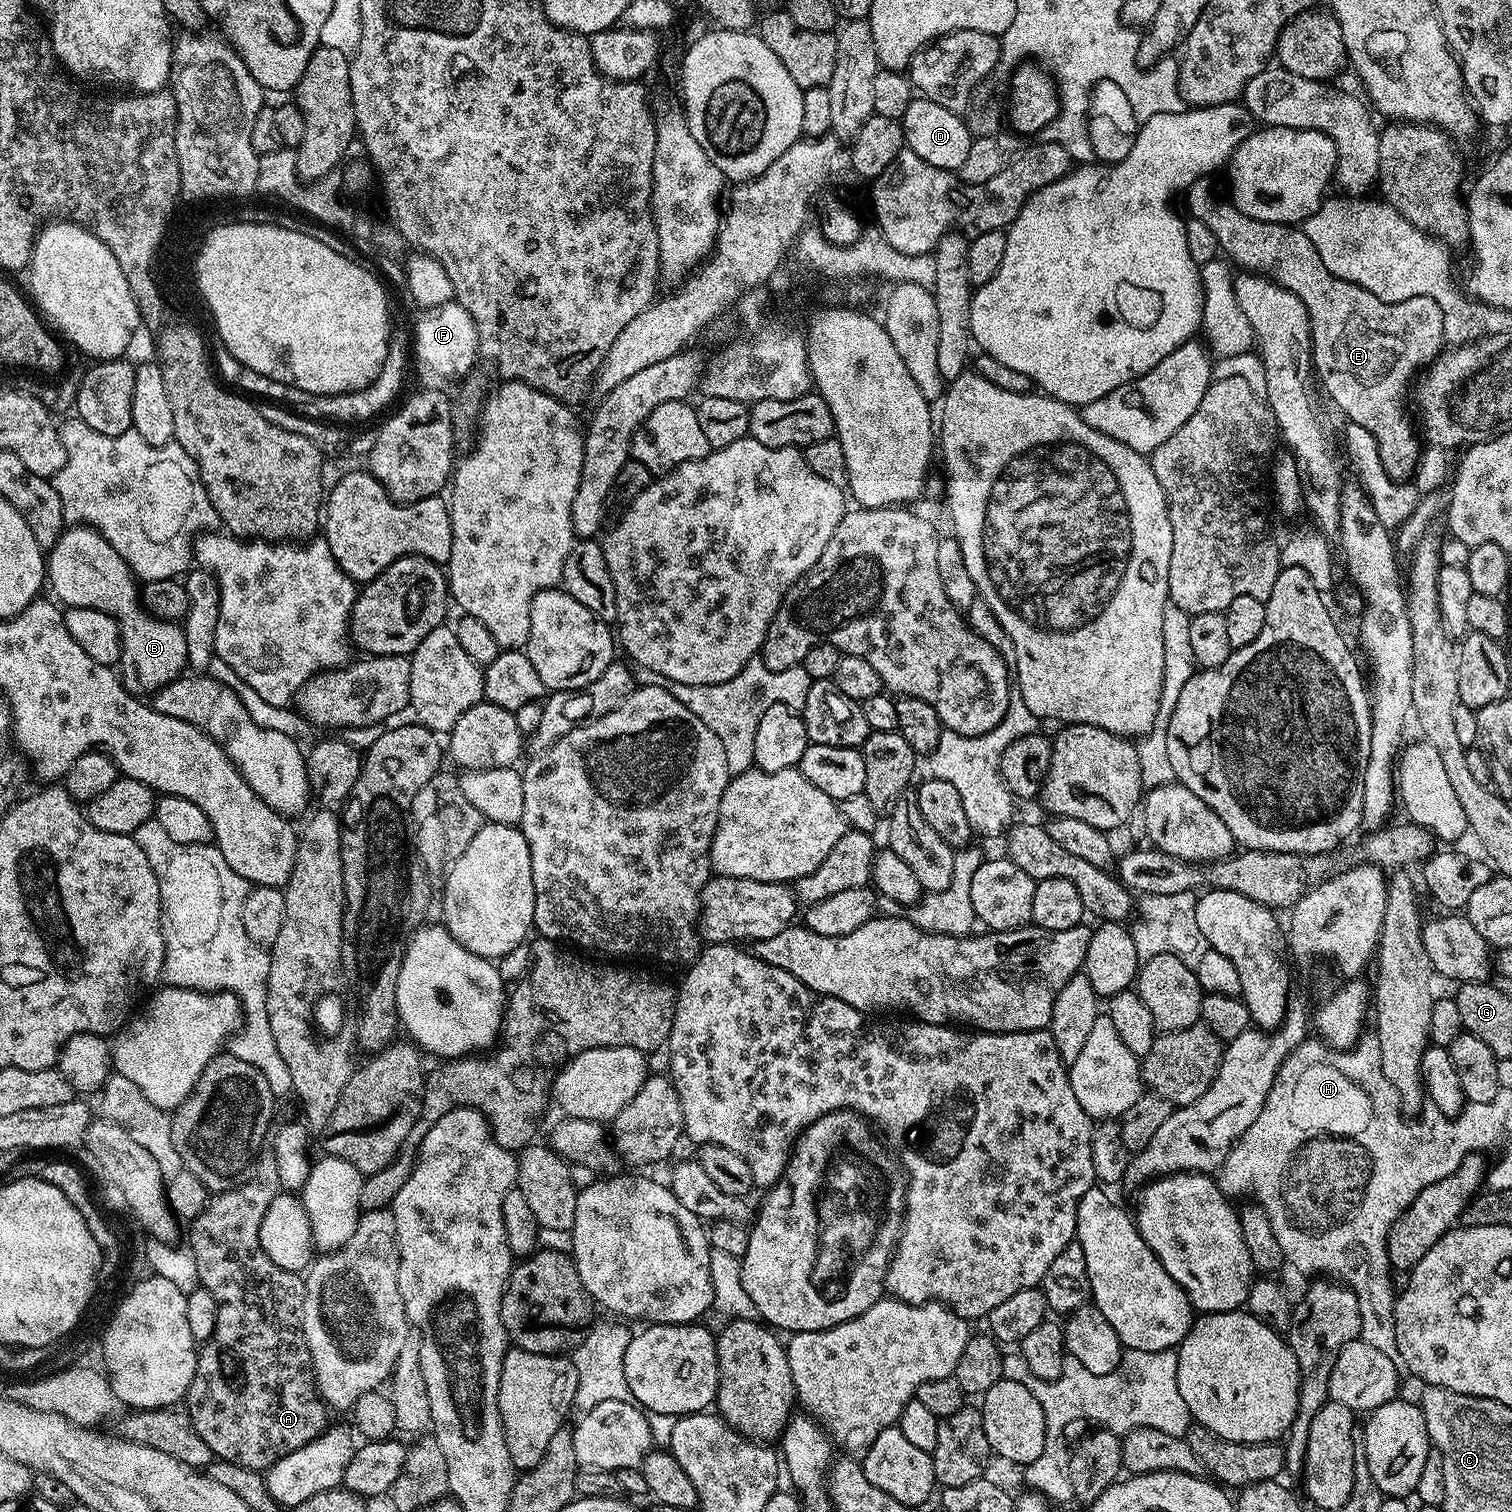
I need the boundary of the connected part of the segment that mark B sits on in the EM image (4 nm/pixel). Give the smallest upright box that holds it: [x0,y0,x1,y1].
[46,526,188,694]

